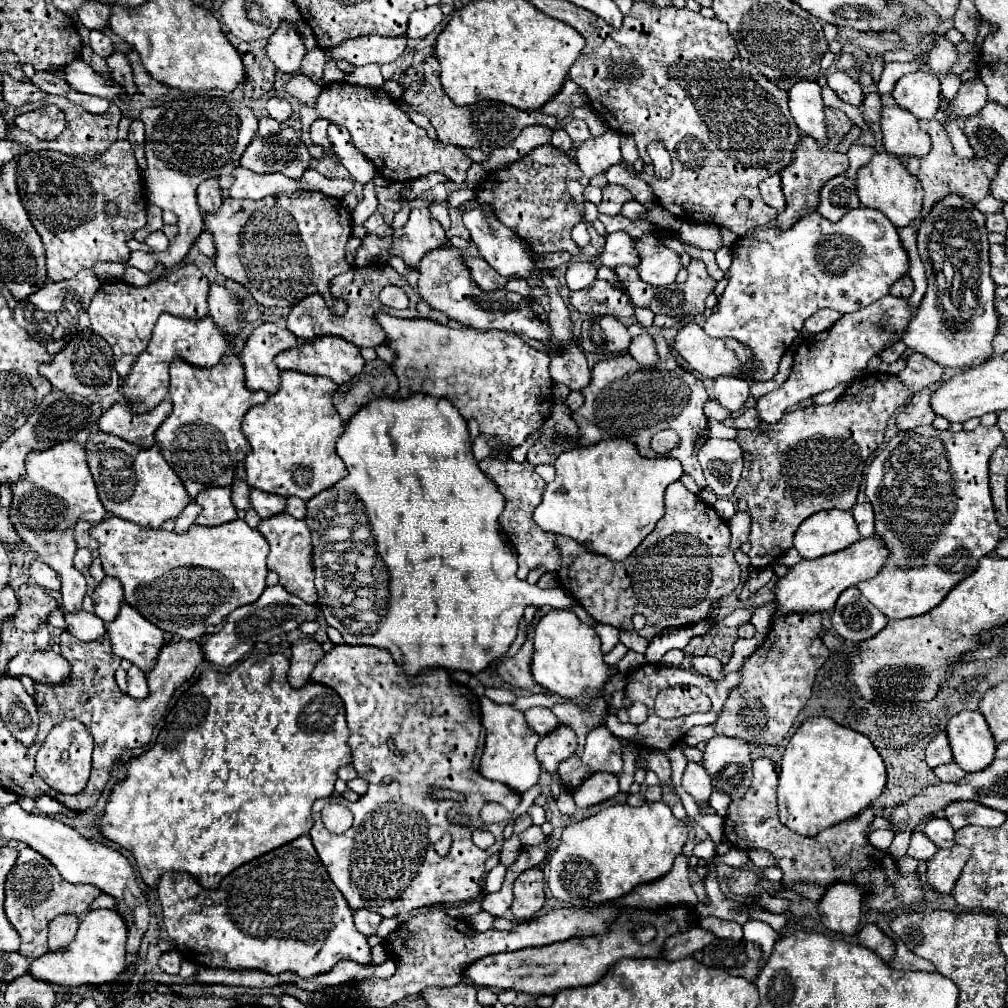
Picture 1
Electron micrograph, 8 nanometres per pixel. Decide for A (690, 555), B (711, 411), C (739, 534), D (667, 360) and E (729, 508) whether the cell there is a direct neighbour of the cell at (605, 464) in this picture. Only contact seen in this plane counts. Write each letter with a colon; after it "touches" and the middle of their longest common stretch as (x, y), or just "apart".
A: touches (636, 547)
B: apart
C: apart
D: touches (621, 438)
E: apart

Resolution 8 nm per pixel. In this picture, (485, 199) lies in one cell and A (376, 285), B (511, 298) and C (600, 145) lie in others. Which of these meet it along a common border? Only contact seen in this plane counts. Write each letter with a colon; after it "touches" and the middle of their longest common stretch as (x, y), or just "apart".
A: apart
B: apart
C: touches (578, 166)

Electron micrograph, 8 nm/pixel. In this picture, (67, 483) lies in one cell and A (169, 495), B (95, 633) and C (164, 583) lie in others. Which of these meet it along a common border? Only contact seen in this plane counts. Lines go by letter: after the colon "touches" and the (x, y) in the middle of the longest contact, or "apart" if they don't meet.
A: touches (94, 481)
B: touches (73, 612)
C: touches (100, 521)

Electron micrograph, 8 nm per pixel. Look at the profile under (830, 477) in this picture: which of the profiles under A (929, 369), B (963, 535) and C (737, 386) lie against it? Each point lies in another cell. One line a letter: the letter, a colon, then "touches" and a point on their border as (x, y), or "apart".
A: touches (905, 383)
B: touches (865, 468)
C: apart

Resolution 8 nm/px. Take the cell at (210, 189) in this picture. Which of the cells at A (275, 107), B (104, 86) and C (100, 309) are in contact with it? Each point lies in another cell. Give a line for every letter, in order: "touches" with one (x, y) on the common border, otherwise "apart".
A: apart
B: apart
C: apart

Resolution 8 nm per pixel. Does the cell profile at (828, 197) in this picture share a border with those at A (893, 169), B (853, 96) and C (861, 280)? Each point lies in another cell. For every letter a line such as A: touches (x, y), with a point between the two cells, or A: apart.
A: touches (857, 196)
B: apart
C: touches (837, 220)

